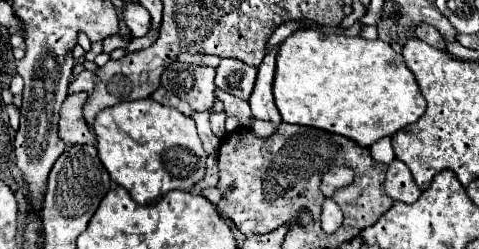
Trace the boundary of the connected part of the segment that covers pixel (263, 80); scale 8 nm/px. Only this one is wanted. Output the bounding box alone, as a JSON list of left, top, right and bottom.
[250,45,282,125]

